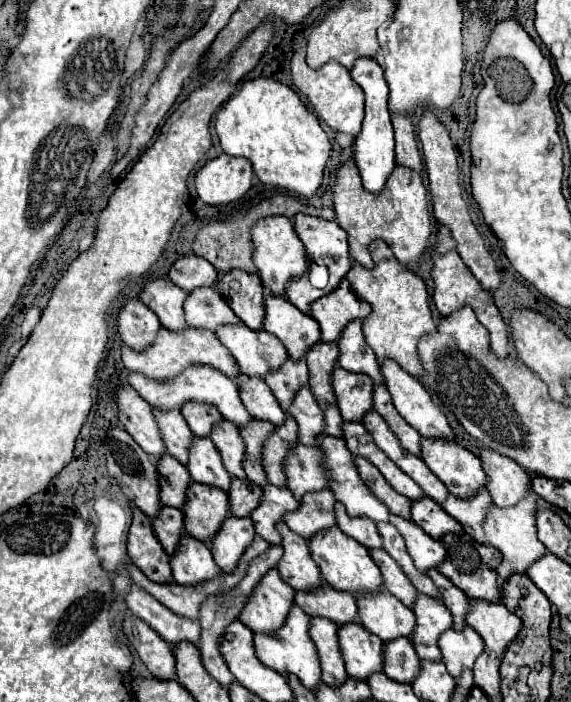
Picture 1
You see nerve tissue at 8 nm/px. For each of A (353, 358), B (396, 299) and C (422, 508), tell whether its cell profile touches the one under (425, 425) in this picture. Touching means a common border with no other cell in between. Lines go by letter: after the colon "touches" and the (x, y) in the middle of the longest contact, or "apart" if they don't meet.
A: touches (382, 374)
B: touches (402, 368)
C: apart

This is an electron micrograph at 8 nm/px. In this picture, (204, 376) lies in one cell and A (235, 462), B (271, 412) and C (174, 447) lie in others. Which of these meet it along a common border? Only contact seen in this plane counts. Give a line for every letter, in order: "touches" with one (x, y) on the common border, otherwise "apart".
A: touches (231, 423)
B: touches (244, 405)
C: touches (168, 410)

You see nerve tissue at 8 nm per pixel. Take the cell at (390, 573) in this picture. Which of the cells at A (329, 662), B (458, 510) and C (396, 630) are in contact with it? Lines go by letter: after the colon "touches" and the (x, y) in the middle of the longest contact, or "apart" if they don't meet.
A: apart
B: apart
C: touches (397, 598)

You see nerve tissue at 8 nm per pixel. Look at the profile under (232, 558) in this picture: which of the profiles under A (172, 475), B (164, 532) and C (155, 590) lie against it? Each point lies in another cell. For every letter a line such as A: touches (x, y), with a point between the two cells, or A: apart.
A: apart
B: apart
C: touches (241, 557)

